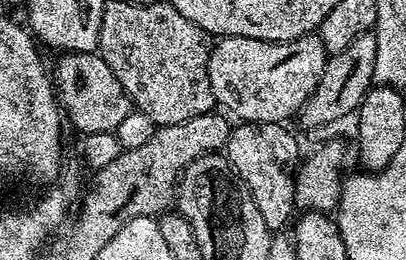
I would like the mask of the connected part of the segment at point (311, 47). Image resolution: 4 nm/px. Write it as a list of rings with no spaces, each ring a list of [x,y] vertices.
[[[310,33],[295,41],[272,43],[259,41],[251,37],[227,35],[213,43],[213,51],[209,54],[208,73],[211,77],[211,89],[214,100],[226,107],[230,116],[238,115],[238,120],[246,123],[280,123],[284,124],[298,114],[305,103],[315,93],[319,85],[319,77],[323,77],[327,52],[320,34]]]

